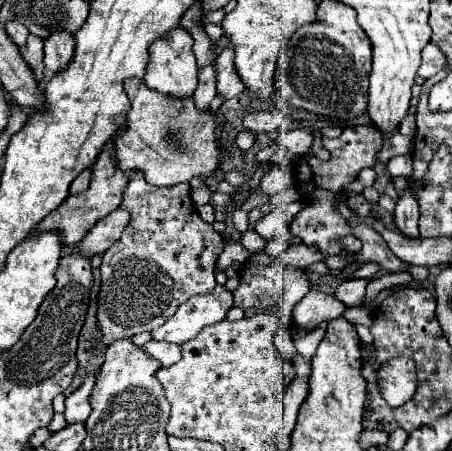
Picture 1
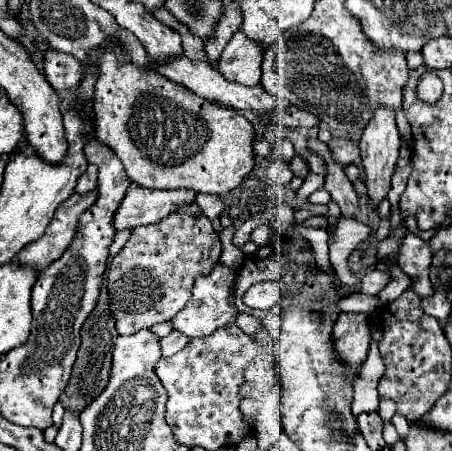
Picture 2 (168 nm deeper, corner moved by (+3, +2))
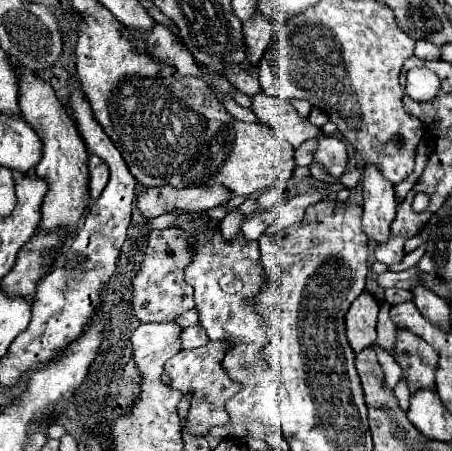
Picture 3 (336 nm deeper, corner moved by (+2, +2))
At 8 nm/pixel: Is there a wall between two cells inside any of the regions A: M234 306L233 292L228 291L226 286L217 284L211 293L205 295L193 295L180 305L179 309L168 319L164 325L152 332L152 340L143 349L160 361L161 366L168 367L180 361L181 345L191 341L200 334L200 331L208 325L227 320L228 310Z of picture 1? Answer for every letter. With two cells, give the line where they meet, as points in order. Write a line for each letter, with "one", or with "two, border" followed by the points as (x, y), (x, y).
A: two, border (152, 340), (165, 339), (175, 342), (180, 346)

